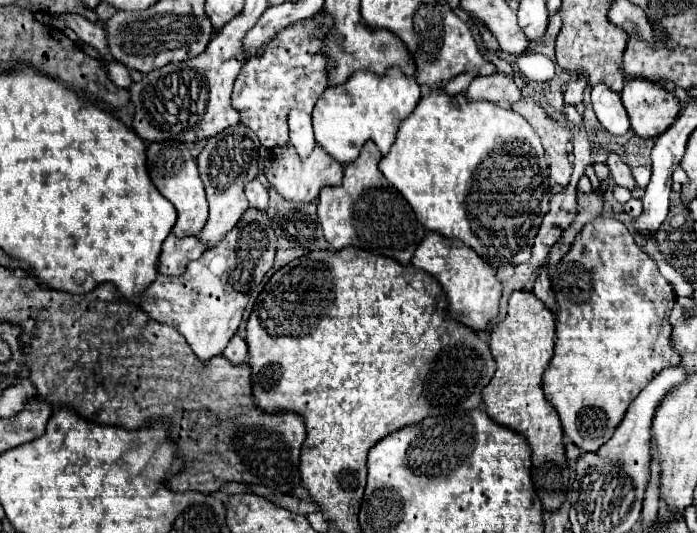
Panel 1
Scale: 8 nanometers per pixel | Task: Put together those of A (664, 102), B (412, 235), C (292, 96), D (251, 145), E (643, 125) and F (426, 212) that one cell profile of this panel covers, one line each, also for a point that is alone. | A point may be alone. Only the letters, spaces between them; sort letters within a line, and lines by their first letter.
A E
B
C
D
F

